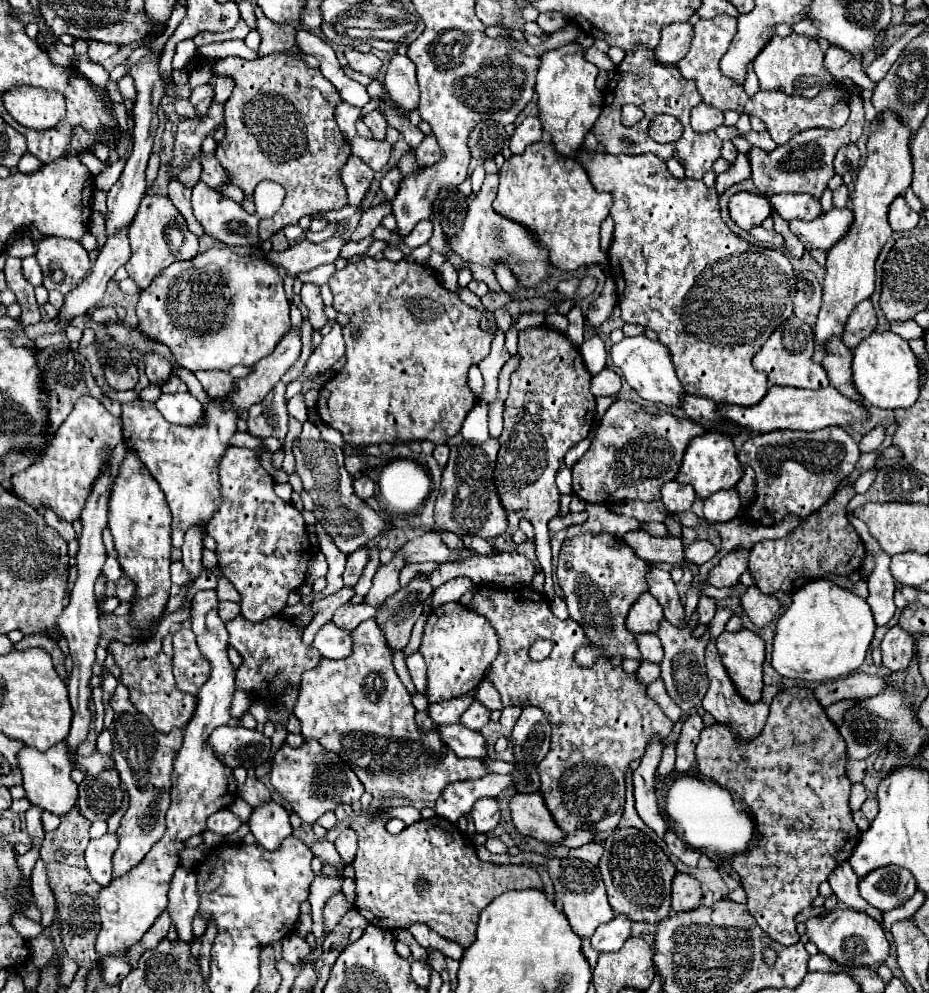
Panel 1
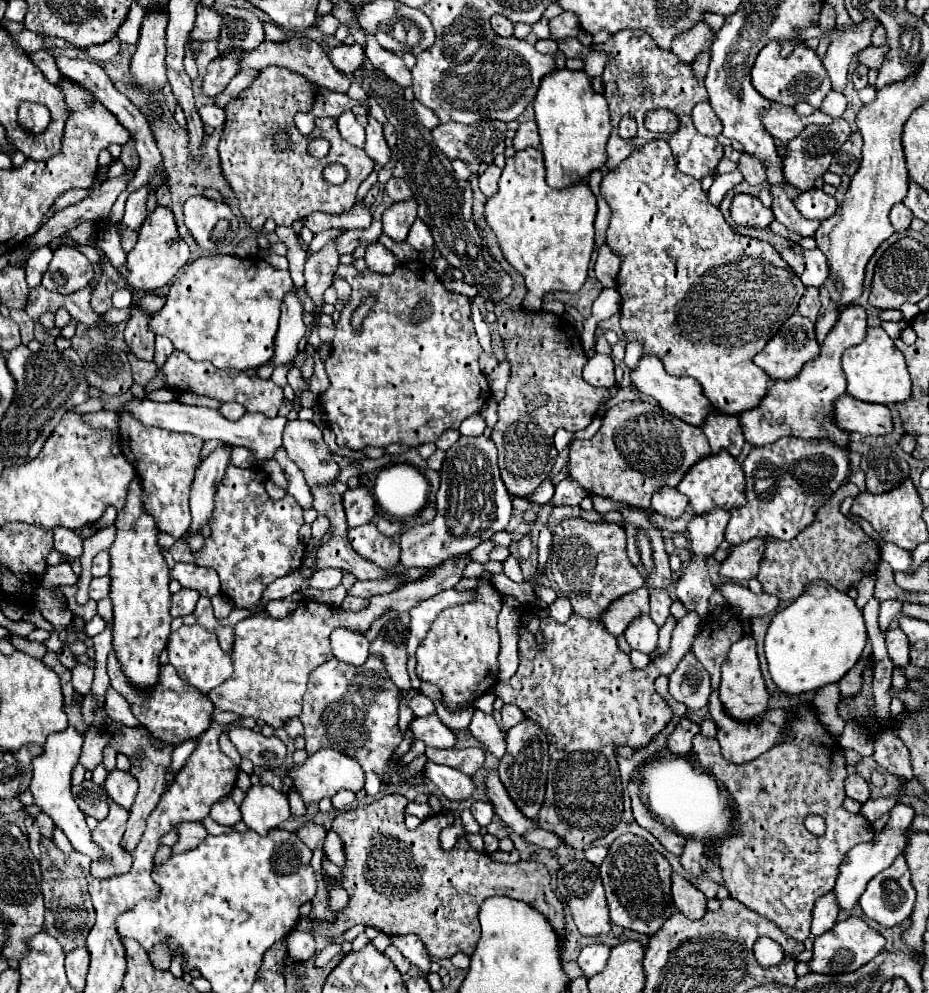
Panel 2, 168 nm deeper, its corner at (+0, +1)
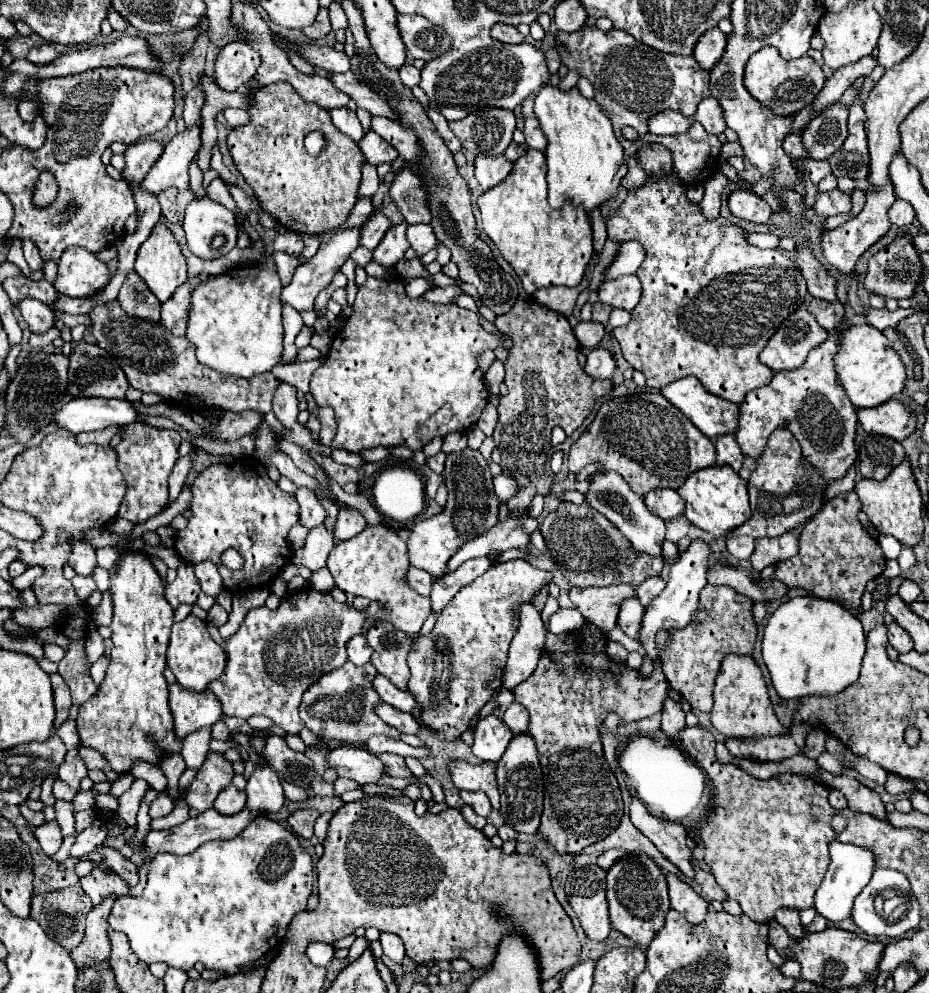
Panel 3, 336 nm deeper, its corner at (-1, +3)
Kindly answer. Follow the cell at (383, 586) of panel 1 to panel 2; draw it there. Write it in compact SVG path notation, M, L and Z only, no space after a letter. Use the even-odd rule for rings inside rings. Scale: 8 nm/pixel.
M460 436L460 440L446 450L440 478L436 518L426 524L414 524L400 536L400 562L404 566L434 566L450 556L472 552L478 544L508 526L512 500L500 478L496 446L490 438Z

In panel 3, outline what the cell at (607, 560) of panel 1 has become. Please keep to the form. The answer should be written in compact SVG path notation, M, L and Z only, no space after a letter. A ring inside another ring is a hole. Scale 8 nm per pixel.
M561 502L559 508L543 520L541 534L559 572L567 576L571 586L579 588L609 586L621 582L639 586L643 580L659 576L665 564L663 556L649 556L645 552L633 550L629 540L625 540L625 536L621 536L621 532L617 532L617 528L613 528L605 516L589 508L589 504L577 506L573 502Z

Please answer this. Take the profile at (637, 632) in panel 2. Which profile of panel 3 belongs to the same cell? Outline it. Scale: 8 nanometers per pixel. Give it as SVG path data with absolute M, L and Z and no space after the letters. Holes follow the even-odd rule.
M629 598L625 602L621 602L619 608L619 616L617 616L617 626L631 638L639 636L641 630L641 620L643 620L645 608L641 606L641 602L637 598Z

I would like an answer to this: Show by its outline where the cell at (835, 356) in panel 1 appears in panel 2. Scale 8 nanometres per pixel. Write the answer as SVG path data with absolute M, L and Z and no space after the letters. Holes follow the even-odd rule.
M820 286L820 300L822 300L822 308L820 308L820 314L818 314L818 318L816 318L816 340L818 340L820 346L822 346L826 334L834 328L834 324L836 324L836 320L838 320L838 308L836 308L836 304L830 300L828 292L826 292L822 286Z

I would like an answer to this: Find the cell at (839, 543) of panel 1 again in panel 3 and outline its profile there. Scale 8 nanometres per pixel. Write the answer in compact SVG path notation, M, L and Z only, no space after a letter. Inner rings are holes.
M855 492L839 494L837 498L827 500L817 516L805 524L799 536L799 554L779 562L775 578L789 588L801 588L811 596L835 600L845 608L861 606L865 584L879 578L885 570L885 556L877 540L857 520L859 512L861 500Z

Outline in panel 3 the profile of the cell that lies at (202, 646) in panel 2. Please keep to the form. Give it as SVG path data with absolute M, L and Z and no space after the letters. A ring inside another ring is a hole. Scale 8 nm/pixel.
M189 614L185 620L175 622L171 628L167 666L171 668L171 672L175 674L177 682L183 688L201 692L207 688L209 682L213 682L213 680L217 680L217 676L221 676L221 672L225 668L225 650L209 636L205 622L193 614Z

